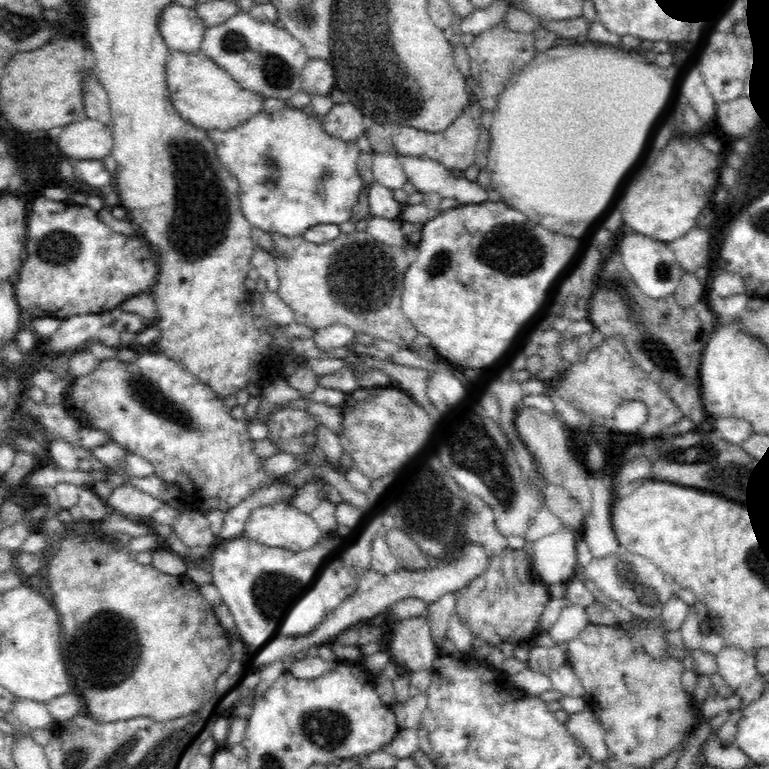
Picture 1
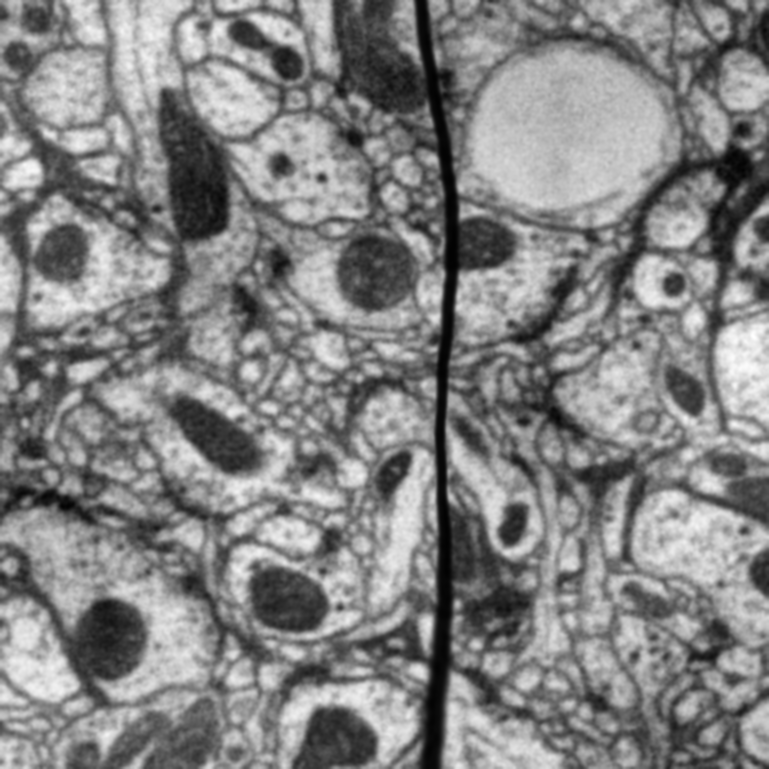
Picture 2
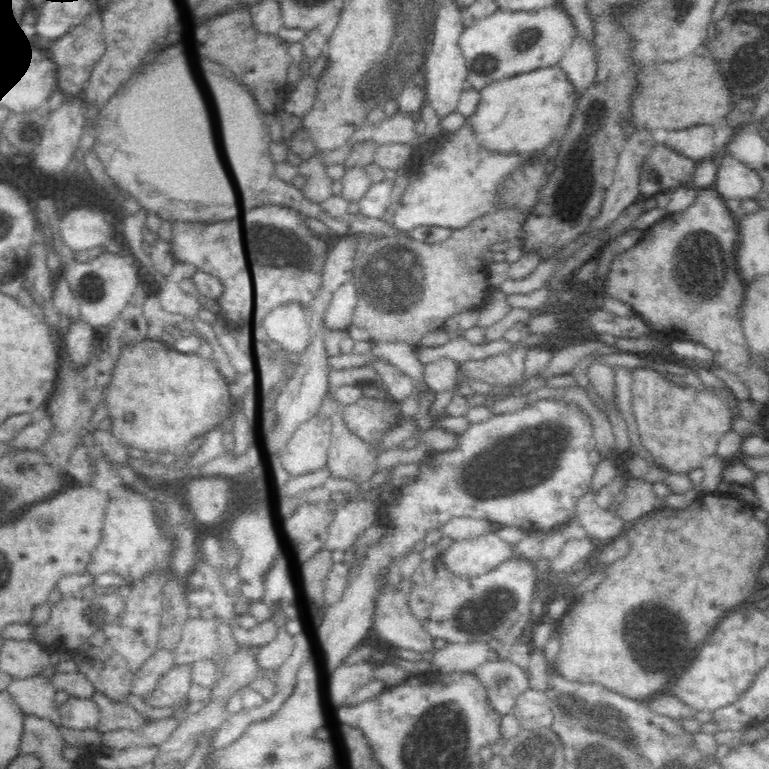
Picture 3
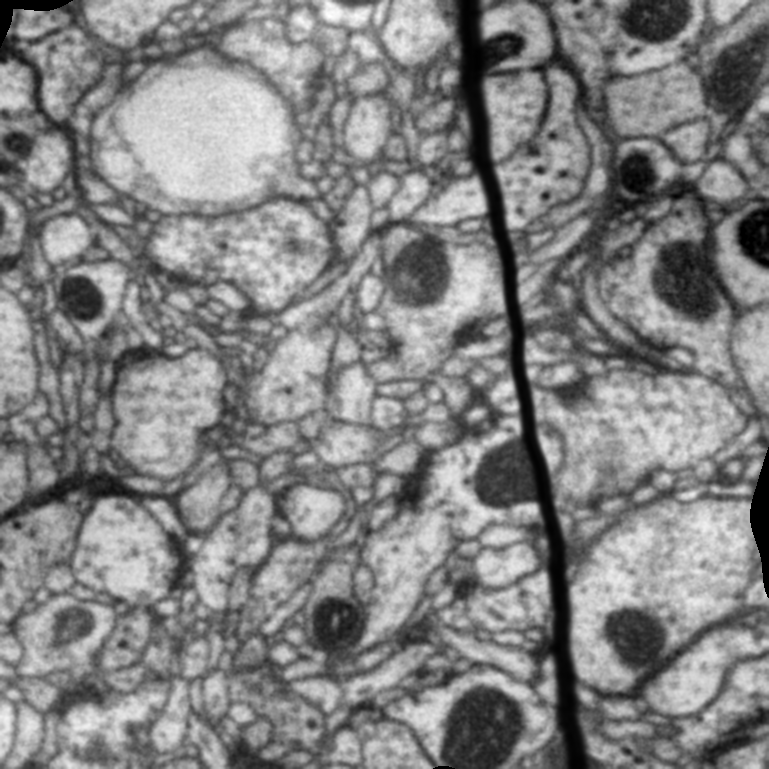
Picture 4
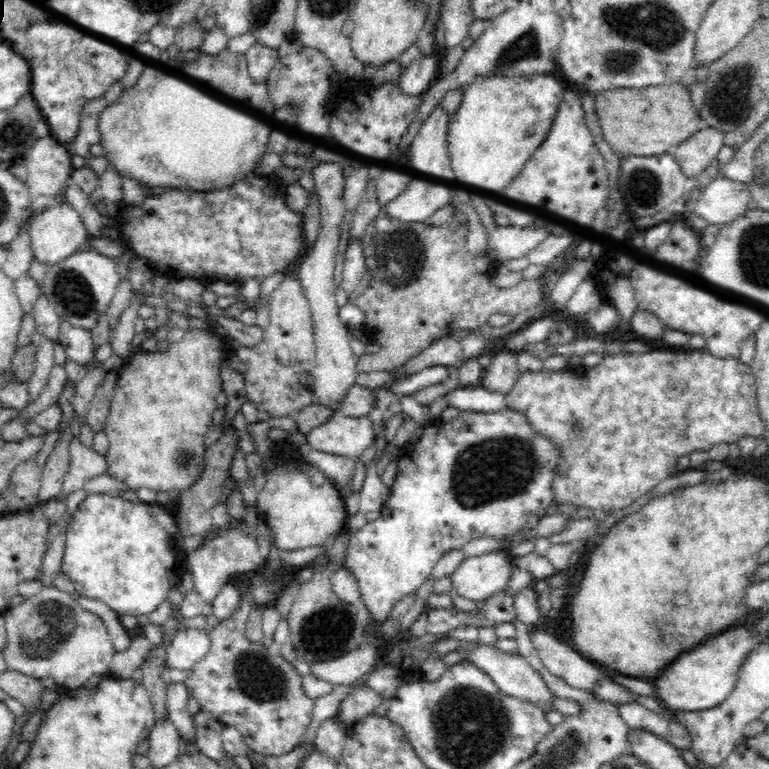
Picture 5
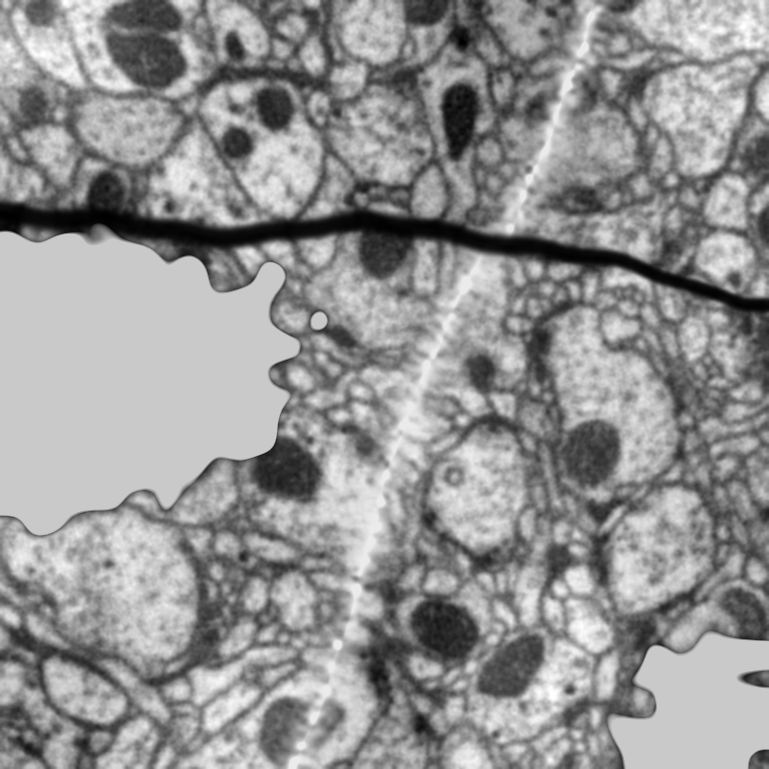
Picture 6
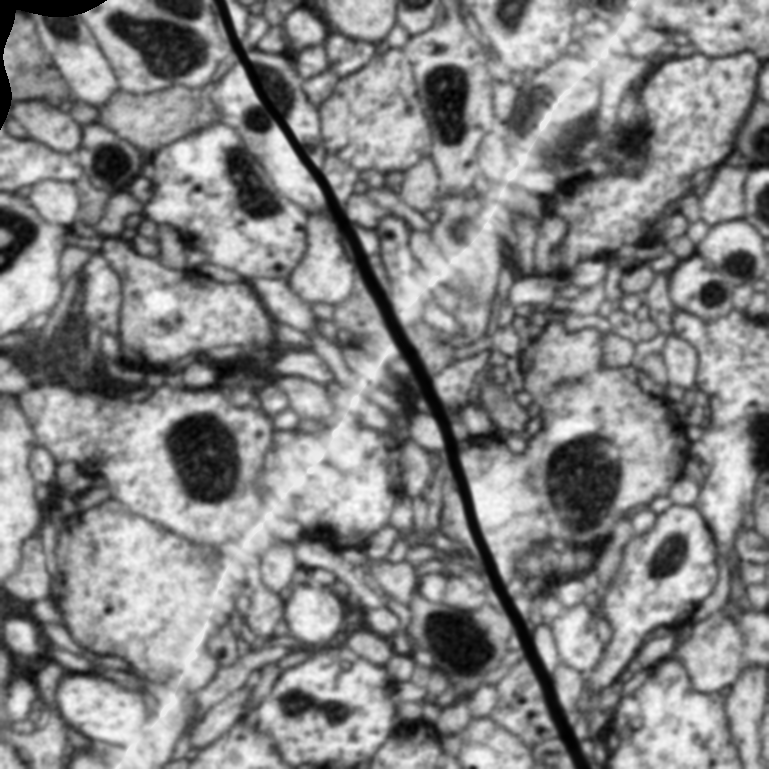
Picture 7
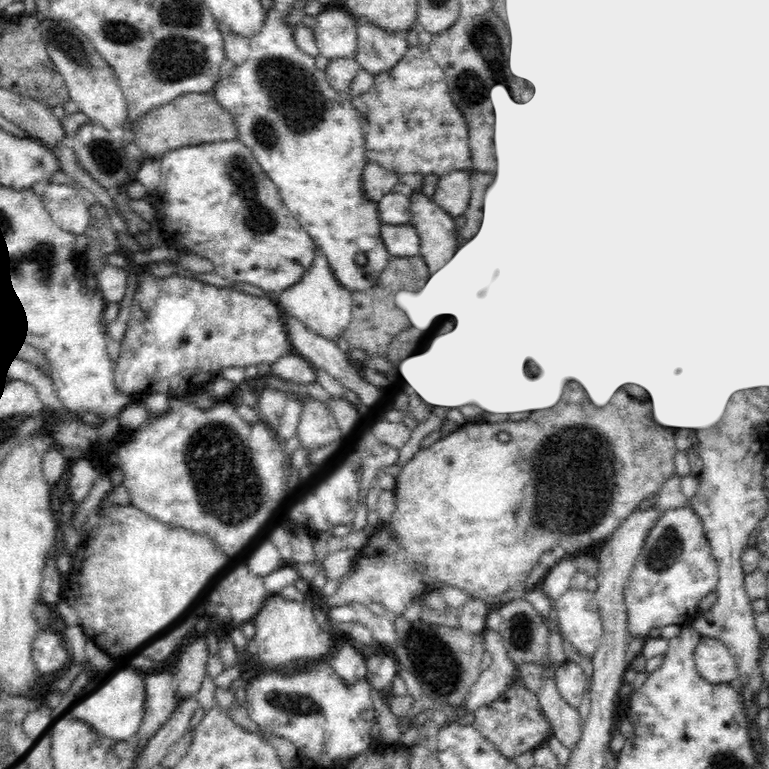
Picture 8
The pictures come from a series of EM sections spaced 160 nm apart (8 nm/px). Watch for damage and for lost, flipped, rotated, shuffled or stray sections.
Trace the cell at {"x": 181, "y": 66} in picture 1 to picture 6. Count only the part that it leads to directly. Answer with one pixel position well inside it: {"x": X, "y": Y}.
{"x": 262, "y": 127}

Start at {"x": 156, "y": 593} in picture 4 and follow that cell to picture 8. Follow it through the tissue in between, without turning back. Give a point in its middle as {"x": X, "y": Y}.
{"x": 678, "y": 569}

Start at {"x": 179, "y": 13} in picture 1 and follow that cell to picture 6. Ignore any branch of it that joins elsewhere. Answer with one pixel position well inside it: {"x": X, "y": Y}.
{"x": 195, "y": 209}

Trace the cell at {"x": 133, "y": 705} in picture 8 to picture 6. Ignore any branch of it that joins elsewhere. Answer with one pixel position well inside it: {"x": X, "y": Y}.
{"x": 89, "y": 697}

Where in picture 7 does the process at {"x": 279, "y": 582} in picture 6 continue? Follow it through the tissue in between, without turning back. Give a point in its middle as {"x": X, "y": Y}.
{"x": 314, "y": 617}

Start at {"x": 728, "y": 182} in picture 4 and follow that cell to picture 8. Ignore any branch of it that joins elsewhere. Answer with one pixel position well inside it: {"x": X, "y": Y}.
{"x": 69, "y": 212}

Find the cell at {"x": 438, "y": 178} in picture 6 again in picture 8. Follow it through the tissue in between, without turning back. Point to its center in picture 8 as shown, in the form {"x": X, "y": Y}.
{"x": 452, "y": 192}

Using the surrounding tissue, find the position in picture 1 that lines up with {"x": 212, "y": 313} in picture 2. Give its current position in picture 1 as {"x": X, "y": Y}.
{"x": 209, "y": 318}

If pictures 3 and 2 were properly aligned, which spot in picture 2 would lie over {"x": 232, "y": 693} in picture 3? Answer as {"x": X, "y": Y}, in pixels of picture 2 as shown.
{"x": 530, "y": 697}

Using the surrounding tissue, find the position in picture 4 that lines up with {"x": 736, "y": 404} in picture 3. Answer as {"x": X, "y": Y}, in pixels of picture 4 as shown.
{"x": 729, "y": 404}

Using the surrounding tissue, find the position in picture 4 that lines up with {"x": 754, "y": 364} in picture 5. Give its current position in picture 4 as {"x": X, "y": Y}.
{"x": 733, "y": 385}

